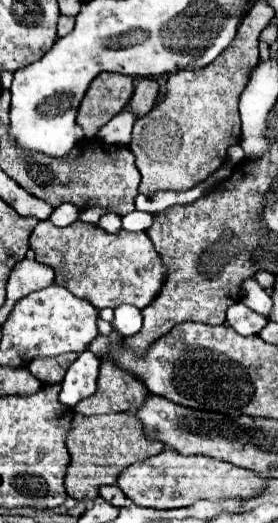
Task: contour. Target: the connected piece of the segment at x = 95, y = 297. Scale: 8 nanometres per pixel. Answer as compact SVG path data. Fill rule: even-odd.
M40 221L30 235L30 249L34 249L38 263L54 269L56 285L90 301L96 309L116 309L122 303L144 309L160 293L166 279L166 267L146 233L122 229L118 235L110 235L84 221L76 221L70 227L54 227L50 221Z

